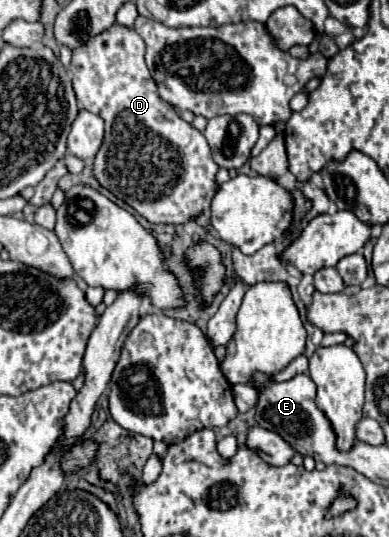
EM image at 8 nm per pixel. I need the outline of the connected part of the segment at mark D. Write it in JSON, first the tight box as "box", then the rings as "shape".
{"box":[68,22,218,224],"shape":[[[114,22],[108,30],[72,50],[68,70],[80,106],[92,114],[96,112],[106,122],[106,136],[94,160],[94,176],[98,182],[154,224],[186,224],[194,216],[206,214],[216,192],[214,176],[218,164],[212,160],[204,134],[184,122],[178,112],[160,98],[156,82],[144,62],[144,40],[136,30]]]}

